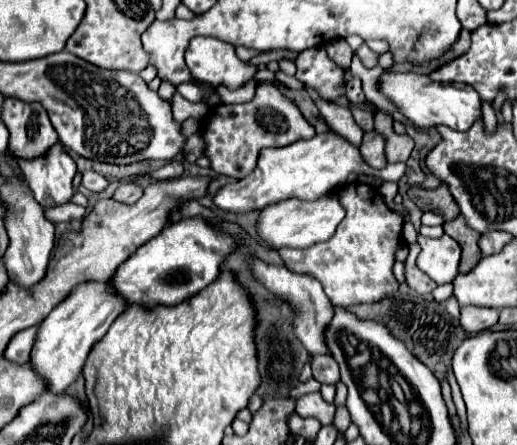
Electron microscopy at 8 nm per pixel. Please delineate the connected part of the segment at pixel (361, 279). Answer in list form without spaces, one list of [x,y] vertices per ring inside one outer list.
[[[353,182],[333,192],[341,196],[341,204],[347,210],[347,216],[337,226],[337,232],[327,242],[313,244],[309,248],[281,248],[279,256],[289,270],[315,276],[323,284],[323,290],[333,306],[377,302],[399,290],[399,282],[391,268],[395,262],[395,250],[401,244],[403,218],[389,210],[383,196],[367,184]]]

